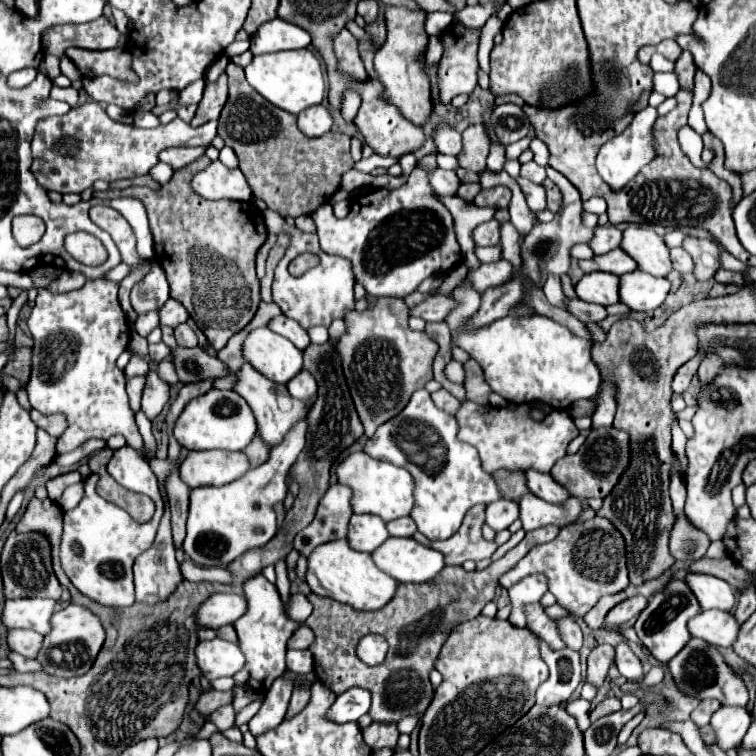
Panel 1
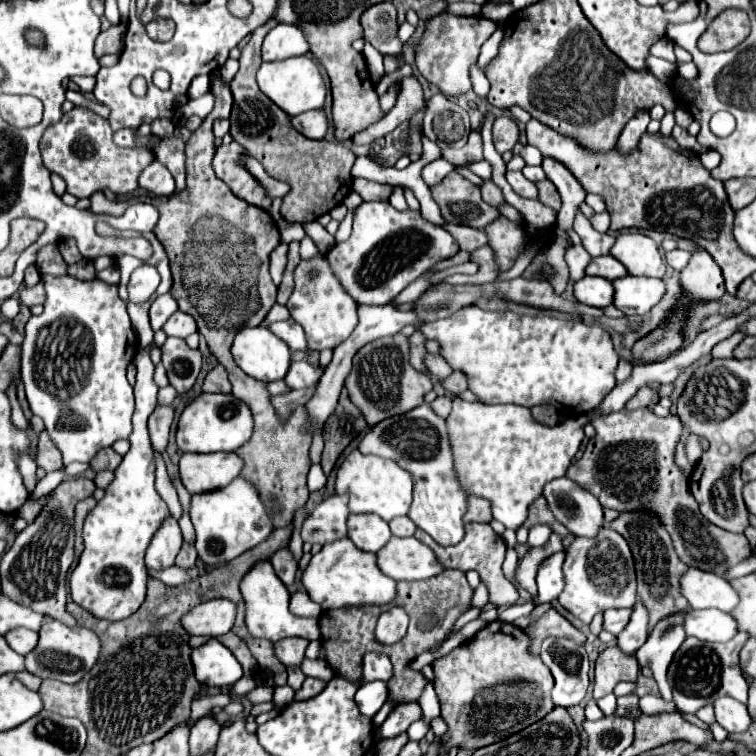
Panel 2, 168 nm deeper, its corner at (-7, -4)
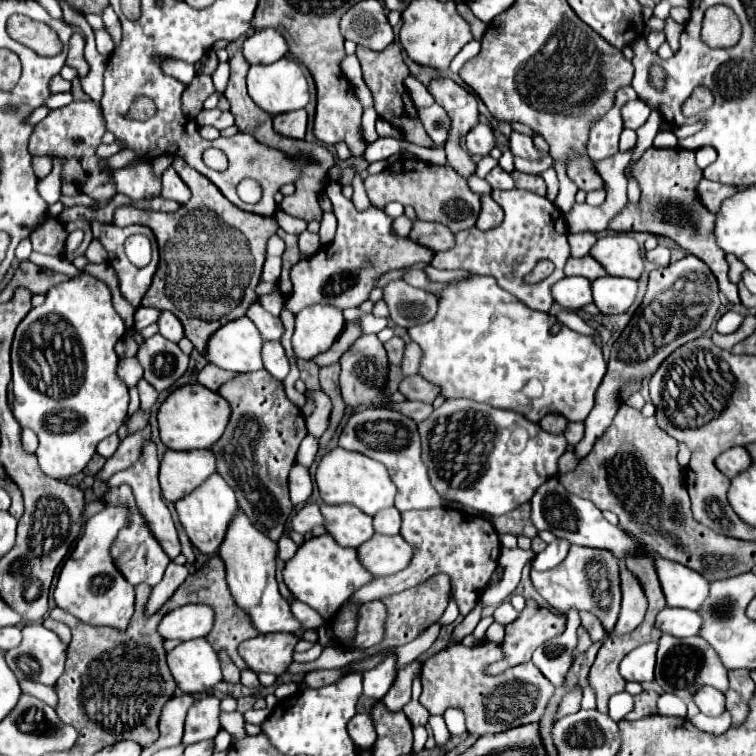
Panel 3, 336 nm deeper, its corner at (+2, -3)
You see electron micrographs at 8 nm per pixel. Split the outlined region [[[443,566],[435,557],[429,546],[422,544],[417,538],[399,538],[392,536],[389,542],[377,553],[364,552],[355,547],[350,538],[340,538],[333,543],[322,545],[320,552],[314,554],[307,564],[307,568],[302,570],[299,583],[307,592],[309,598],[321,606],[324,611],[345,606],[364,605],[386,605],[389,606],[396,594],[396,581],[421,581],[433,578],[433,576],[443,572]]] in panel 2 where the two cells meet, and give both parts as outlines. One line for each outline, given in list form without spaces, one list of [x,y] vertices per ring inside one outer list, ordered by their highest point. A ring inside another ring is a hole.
[[[392,536],[376,553],[378,568],[396,581],[421,581],[443,572],[443,566],[429,546],[417,538]]]
[[[340,538],[333,543],[322,545],[320,552],[314,554],[307,564],[307,568],[302,570],[299,583],[307,592],[309,598],[321,606],[324,611],[345,606],[364,606],[364,605],[386,605],[389,606],[391,600],[394,600],[396,594],[396,580],[385,576],[376,562],[376,553],[364,552],[355,547],[350,538]]]

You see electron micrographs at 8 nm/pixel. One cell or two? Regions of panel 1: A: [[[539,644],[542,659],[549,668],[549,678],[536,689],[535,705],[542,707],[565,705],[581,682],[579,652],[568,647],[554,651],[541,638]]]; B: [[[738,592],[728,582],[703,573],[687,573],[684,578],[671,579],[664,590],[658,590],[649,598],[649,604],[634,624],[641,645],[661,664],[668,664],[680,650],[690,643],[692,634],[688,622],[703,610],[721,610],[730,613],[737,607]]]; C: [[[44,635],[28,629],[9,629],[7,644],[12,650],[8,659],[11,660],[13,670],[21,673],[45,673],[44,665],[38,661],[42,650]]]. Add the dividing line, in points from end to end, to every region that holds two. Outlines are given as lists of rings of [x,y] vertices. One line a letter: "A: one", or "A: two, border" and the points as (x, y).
A: one
B: two, border (684, 577), (694, 594), (702, 610)
C: two, border (12, 651), (25, 656), (37, 659)

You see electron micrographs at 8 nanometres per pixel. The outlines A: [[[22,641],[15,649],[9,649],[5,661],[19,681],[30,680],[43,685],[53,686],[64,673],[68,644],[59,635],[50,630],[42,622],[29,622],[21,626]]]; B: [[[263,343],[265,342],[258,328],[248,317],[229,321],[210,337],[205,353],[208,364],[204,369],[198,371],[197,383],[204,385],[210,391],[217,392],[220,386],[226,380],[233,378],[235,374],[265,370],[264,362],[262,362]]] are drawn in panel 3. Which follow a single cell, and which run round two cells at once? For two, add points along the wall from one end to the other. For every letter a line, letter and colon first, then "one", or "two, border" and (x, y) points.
A: one
B: two, border (208, 362), (212, 362), (235, 373)

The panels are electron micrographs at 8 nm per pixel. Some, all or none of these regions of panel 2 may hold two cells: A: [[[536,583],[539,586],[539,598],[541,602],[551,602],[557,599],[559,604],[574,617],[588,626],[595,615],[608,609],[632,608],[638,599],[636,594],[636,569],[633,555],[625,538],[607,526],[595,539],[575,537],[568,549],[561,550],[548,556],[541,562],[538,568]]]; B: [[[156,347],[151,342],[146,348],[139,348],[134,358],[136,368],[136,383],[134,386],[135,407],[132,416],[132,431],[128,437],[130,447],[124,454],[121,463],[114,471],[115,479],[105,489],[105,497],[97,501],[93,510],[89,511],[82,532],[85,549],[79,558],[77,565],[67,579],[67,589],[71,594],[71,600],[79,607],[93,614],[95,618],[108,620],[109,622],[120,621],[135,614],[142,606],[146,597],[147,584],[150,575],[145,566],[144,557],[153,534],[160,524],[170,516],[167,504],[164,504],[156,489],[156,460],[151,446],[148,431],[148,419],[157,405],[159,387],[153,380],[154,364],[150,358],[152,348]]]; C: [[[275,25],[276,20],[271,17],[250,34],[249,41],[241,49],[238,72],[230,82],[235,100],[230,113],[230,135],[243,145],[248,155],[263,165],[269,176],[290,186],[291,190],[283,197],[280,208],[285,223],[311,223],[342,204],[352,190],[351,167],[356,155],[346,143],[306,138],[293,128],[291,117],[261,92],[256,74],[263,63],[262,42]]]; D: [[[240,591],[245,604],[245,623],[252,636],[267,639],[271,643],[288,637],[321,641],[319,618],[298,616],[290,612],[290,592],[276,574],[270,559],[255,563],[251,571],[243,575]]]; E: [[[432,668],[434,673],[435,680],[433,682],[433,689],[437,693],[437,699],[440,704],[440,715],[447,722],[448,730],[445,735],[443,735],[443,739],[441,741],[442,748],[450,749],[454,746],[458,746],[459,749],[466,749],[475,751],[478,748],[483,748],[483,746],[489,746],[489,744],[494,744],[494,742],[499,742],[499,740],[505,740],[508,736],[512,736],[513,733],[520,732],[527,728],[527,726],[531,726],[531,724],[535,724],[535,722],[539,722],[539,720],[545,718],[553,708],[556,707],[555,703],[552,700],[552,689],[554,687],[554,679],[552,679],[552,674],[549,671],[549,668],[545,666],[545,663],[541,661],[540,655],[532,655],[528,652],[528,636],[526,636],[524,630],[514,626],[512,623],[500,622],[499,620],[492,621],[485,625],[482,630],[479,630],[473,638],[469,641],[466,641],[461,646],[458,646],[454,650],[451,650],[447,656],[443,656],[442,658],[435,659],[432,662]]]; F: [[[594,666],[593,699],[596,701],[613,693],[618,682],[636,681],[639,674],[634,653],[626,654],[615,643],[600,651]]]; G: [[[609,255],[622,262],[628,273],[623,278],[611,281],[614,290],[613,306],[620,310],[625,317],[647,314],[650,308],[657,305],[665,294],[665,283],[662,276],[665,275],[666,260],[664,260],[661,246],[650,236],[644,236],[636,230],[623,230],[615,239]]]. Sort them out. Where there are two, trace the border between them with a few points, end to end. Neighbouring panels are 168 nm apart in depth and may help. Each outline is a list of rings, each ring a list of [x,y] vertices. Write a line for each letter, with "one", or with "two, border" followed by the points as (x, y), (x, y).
A: two, border (566, 551), (561, 568), (563, 587), (557, 598)
B: one
C: one
D: one
E: one
F: one
G: two, border (628, 275), (659, 277), (661, 279)

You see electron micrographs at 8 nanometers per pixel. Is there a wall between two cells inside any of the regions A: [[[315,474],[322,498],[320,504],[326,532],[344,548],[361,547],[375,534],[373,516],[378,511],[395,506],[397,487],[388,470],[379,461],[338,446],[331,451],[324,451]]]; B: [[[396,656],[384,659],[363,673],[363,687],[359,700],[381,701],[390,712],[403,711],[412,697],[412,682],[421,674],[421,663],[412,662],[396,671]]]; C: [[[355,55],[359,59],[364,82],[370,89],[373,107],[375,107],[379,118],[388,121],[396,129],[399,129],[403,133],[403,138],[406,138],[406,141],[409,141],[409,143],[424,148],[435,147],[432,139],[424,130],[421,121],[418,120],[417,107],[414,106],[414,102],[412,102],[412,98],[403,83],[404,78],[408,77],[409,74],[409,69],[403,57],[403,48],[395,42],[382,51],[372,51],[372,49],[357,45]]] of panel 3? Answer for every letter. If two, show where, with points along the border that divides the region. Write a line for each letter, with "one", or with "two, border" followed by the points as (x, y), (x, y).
A: two, border (322, 502), (328, 504), (349, 503), (355, 505), (366, 515), (372, 516)
B: two, border (397, 671), (392, 684), (381, 700)
C: one

